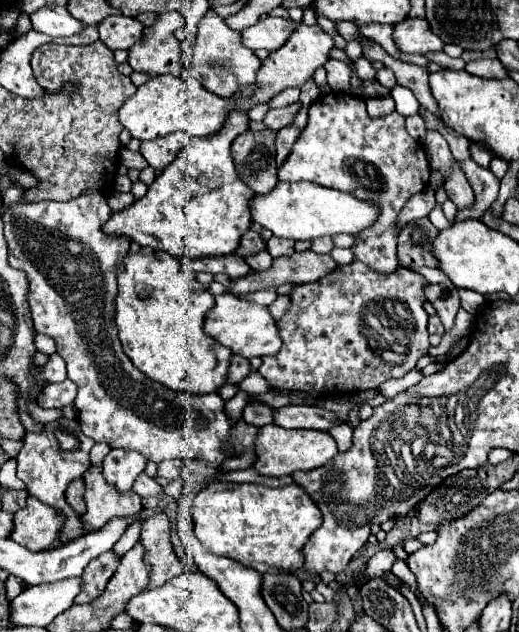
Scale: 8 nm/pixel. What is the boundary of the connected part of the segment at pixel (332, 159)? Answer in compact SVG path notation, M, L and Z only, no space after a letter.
M328 93L318 97L310 109L308 109L308 125L302 129L300 137L296 139L292 153L284 161L284 165L278 169L278 179L280 181L312 181L322 187L338 189L344 193L354 195L356 199L372 201L380 207L380 219L368 231L360 231L360 235L354 235L356 243L352 245L352 253L358 261L368 265L374 271L380 273L392 273L398 269L398 255L396 255L396 239L400 235L398 227L398 215L408 203L408 199L428 187L428 177L430 177L430 163L426 157L424 147L412 139L406 131L404 117L400 113L390 113L388 117L380 119L370 119L366 115L364 99L356 97L352 93Z

